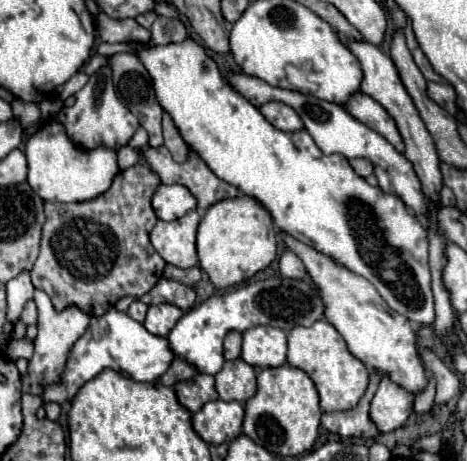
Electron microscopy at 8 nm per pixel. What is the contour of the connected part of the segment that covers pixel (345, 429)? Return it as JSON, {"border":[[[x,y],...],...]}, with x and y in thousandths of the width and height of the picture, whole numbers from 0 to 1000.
{"border":[[[797,807],[792,811],[792,837],[784,846],[784,855],[775,859],[775,868],[767,872],[762,885],[754,889],[737,889],[737,894],[707,894],[707,898],[690,898],[690,924],[724,946],[771,946],[771,950],[797,950],[809,937],[809,928],[797,920],[797,911],[788,907],[788,885],[792,885],[792,868],[809,842],[814,829],[814,811]]]}

